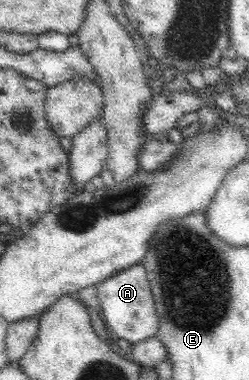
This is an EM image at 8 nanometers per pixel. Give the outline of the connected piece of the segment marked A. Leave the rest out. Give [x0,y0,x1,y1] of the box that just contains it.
[95,263,159,343]

